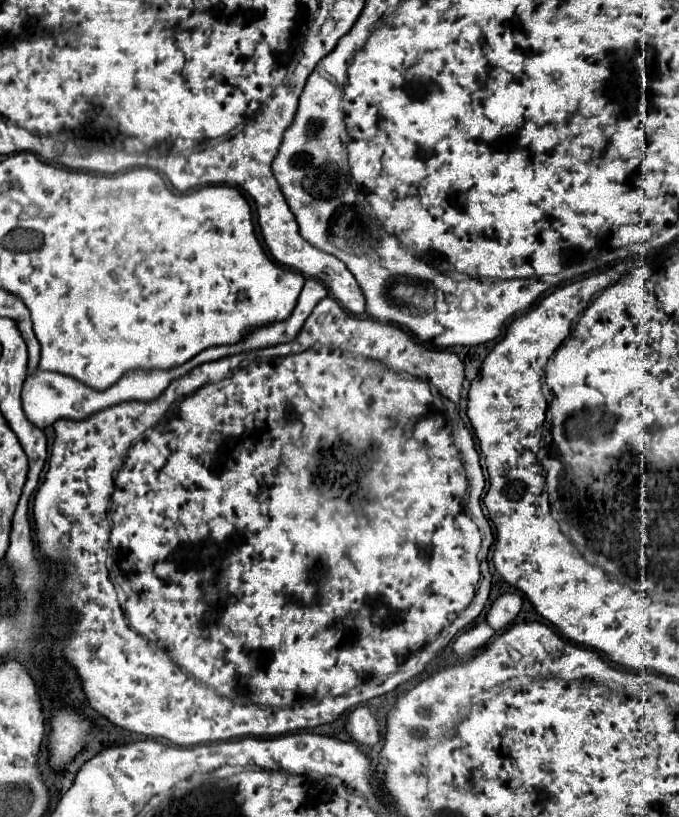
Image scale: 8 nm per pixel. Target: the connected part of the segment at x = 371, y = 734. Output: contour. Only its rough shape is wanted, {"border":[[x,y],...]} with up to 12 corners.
{"border":[[368,706],[348,716],[348,734],[366,746],[380,740],[380,726]]}

